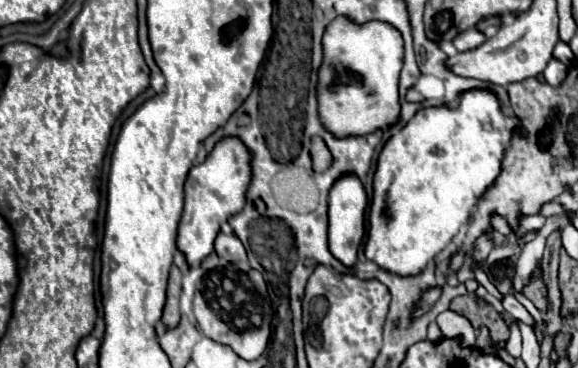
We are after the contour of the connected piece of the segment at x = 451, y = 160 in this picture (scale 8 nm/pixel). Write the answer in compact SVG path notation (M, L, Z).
M469 89L459 97L457 107L437 105L419 109L413 119L383 145L373 177L373 201L369 207L369 233L365 257L397 275L417 275L447 243L467 225L471 209L493 187L501 173L507 145L519 127L517 117L501 111L499 99L491 89Z

